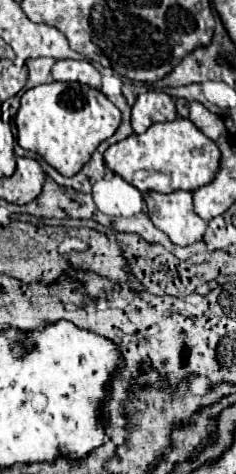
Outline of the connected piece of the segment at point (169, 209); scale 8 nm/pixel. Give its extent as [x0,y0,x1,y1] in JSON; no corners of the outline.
[145,191,207,245]

